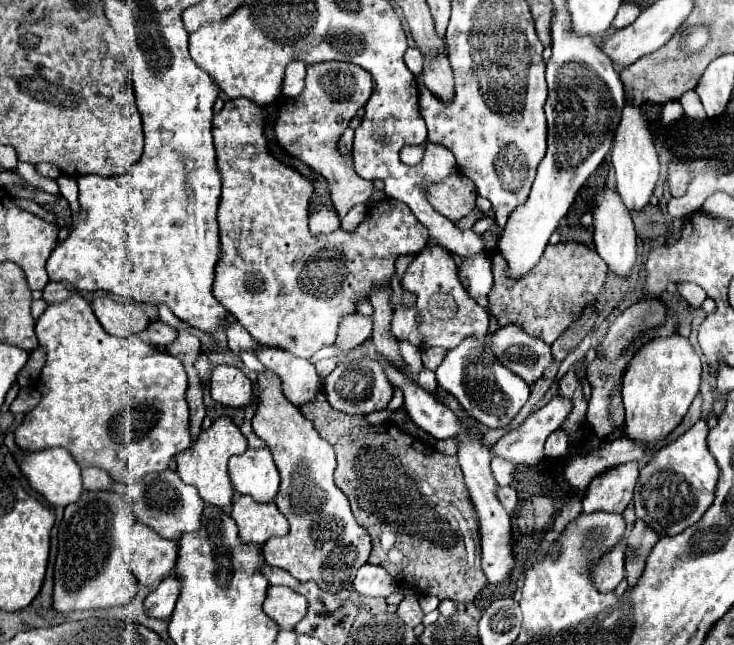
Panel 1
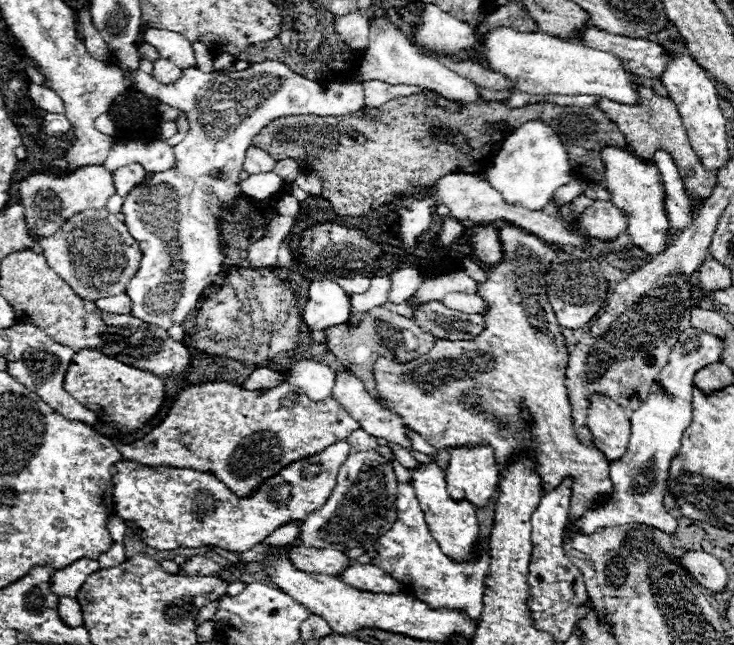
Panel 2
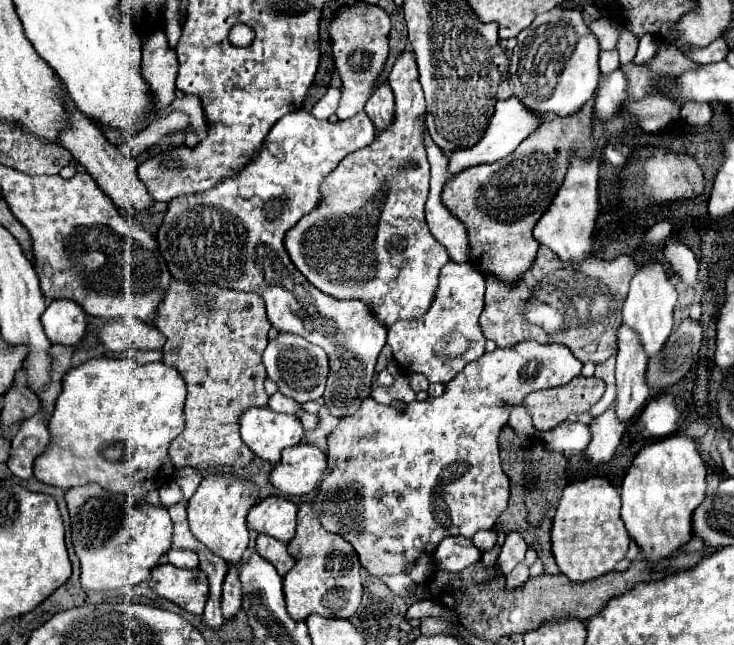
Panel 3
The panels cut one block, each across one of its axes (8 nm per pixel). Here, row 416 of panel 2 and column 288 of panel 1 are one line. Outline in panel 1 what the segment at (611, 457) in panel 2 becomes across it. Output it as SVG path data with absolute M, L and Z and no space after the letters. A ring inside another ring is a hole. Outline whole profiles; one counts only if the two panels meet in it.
M270 586L264 612L280 626L294 628L308 612L308 600L286 586Z

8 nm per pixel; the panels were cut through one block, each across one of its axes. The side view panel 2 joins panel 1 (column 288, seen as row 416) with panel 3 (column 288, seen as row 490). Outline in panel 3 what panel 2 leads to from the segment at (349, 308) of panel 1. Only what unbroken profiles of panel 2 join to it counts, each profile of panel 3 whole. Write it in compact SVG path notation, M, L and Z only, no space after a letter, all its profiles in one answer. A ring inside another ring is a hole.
M402 52L390 72L390 88L394 92L394 120L390 128L378 130L370 146L360 148L346 156L336 170L332 170L322 182L322 202L320 206L304 216L288 234L286 250L294 266L314 284L318 290L334 298L358 298L366 300L376 318L386 326L396 320L422 318L432 302L438 284L440 268L450 260L446 248L430 234L424 204L428 198L430 164L424 148L424 116L426 102L424 92L418 82L418 68L412 52Z

